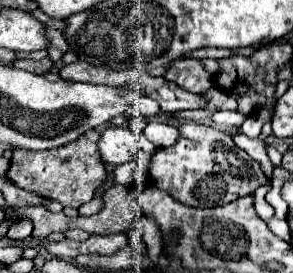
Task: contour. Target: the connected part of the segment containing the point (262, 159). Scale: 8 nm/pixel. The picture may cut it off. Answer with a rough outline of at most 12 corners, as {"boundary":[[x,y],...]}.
{"boundary":[[237,133],[233,141],[247,151],[271,177],[273,163],[261,139]]}

